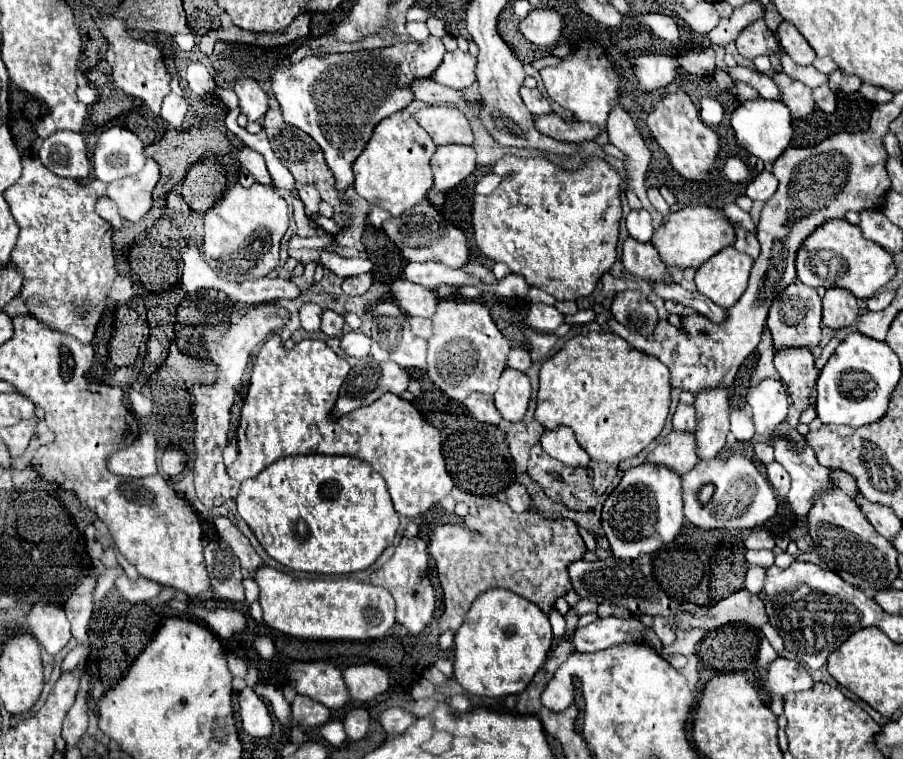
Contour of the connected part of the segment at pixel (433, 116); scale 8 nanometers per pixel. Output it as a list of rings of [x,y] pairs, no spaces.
[[[423,107],[413,117],[431,135],[431,139],[437,145],[475,143],[475,135],[469,125],[469,119],[455,107]]]

